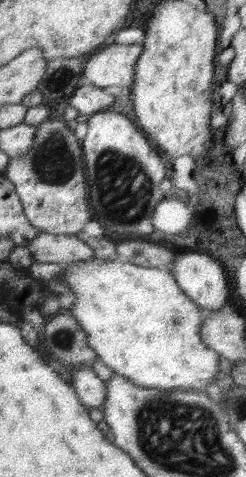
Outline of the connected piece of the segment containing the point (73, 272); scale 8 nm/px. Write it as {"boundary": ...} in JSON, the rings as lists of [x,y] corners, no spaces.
{"boundary":[[[86,259],[86,261],[74,261],[67,267],[67,271],[62,275],[63,282],[70,288],[75,300],[70,308],[65,308],[65,312],[71,313],[78,324],[82,326],[84,332],[88,334],[88,345],[96,352],[97,357],[102,359],[102,363],[110,368],[113,368],[115,374],[126,377],[140,387],[148,389],[178,389],[178,391],[204,391],[210,383],[214,383],[214,378],[220,373],[220,354],[214,349],[206,346],[201,341],[200,327],[204,323],[204,317],[208,315],[208,310],[199,306],[195,301],[192,301],[176,283],[176,278],[172,272],[165,268],[142,268],[128,261],[120,261],[120,259]]]}

